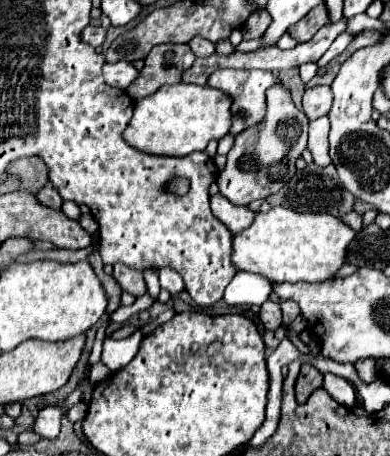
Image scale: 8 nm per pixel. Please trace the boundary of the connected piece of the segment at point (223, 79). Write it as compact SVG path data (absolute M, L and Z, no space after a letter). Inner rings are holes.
M217 69L209 77L209 87L223 91L233 99L231 115L233 125L229 135L239 135L245 127L261 123L267 111L265 93L279 77L269 71L245 71L245 69Z

